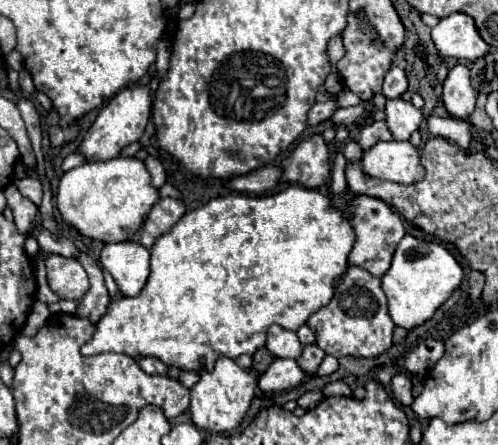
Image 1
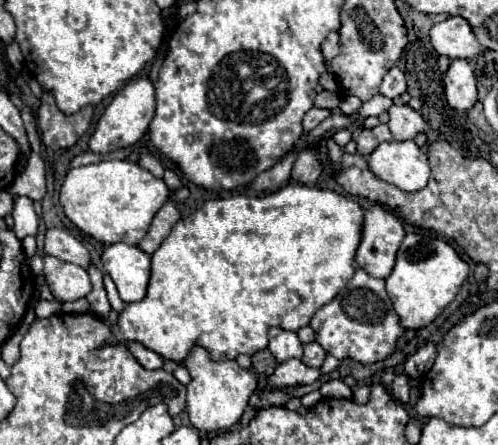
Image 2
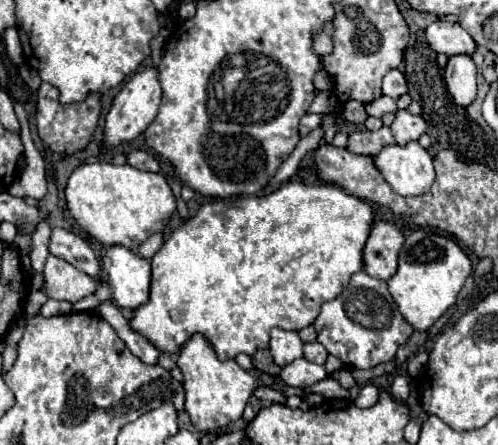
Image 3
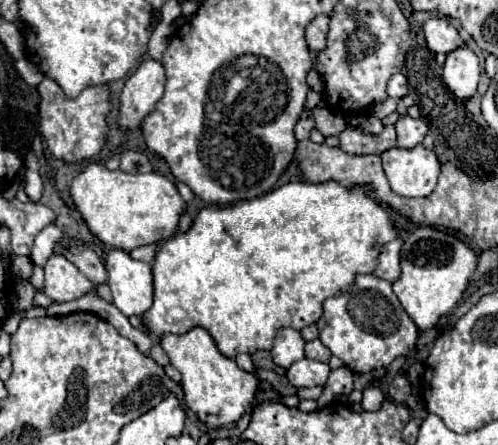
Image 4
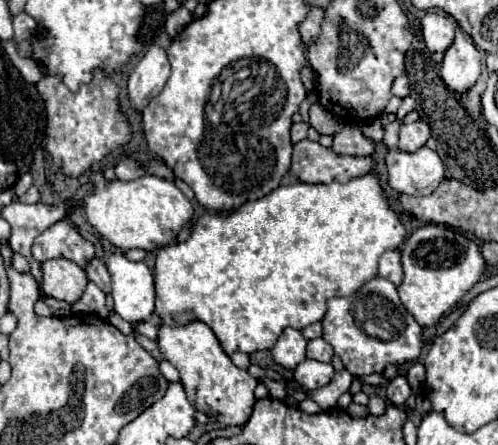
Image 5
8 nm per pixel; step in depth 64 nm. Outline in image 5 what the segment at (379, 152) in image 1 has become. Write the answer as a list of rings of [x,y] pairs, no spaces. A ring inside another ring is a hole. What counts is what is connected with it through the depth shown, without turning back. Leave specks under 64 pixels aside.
[[[420,148],[412,154],[390,150],[386,156],[388,182],[400,194],[428,196],[444,180],[444,164],[430,148]]]

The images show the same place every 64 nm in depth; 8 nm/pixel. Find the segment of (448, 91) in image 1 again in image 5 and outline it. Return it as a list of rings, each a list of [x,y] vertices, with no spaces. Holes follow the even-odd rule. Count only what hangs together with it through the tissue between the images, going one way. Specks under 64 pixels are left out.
[[[458,28],[454,42],[444,52],[444,60],[440,68],[442,80],[446,82],[448,88],[456,92],[464,92],[470,86],[474,86],[474,82],[478,80],[480,64],[482,64],[482,58],[474,42],[466,32]]]

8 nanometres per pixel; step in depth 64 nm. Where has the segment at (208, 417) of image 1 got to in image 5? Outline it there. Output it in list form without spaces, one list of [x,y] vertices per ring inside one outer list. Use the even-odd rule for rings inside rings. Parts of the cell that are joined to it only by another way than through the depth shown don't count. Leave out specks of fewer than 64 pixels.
[[[192,320],[184,326],[158,326],[158,346],[164,358],[180,372],[180,382],[184,384],[194,406],[212,414],[222,426],[244,426],[254,408],[254,388],[258,384],[246,370],[240,370],[222,350],[212,328],[202,320]]]

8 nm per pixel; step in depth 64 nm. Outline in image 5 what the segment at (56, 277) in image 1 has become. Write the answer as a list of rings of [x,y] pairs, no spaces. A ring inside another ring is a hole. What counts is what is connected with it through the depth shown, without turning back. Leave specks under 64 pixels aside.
[[[66,258],[42,262],[42,276],[42,292],[68,304],[76,302],[88,284],[86,272]]]

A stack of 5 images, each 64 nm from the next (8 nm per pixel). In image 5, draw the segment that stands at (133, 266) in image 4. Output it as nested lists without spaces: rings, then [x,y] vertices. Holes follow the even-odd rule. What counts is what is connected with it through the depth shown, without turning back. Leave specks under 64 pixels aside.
[[[112,254],[106,262],[112,278],[114,310],[122,320],[136,324],[154,314],[154,278],[144,262],[132,262],[124,254]]]

